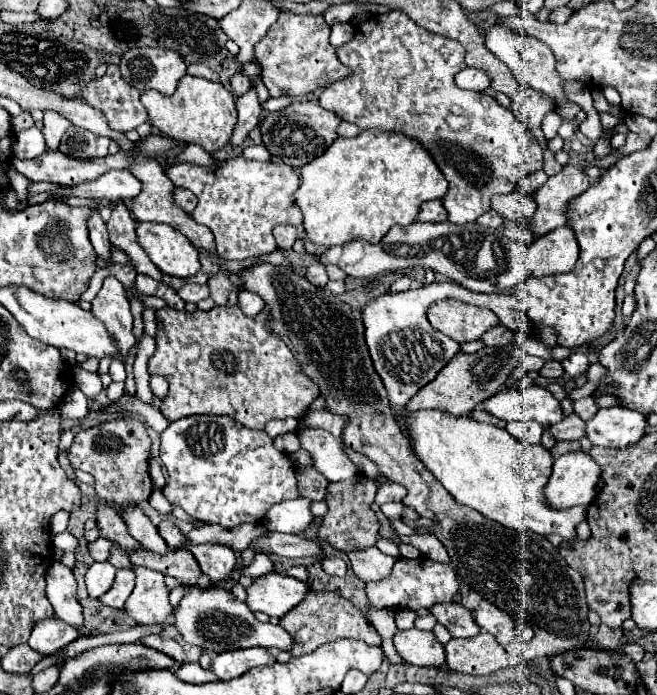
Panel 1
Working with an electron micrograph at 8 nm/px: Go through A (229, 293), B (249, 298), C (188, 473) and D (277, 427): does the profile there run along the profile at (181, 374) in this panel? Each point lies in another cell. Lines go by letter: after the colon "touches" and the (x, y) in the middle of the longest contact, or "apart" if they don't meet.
A: touches (226, 306)
B: touches (248, 314)
C: touches (219, 415)
D: touches (281, 419)

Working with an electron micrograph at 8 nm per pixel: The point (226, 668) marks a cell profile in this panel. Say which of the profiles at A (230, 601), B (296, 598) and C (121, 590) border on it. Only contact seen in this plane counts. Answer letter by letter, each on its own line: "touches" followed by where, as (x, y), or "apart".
A: touches (240, 648)
B: apart
C: apart

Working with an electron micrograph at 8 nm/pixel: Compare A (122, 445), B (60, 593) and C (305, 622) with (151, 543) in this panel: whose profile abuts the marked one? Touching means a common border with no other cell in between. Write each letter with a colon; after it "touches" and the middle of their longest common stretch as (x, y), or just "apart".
A: touches (127, 507)
B: apart
C: apart

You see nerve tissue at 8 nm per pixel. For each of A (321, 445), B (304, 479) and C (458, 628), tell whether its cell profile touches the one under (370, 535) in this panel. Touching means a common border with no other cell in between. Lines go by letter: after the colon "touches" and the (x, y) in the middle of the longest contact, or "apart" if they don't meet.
A: touches (343, 480)
B: touches (326, 491)
C: apart

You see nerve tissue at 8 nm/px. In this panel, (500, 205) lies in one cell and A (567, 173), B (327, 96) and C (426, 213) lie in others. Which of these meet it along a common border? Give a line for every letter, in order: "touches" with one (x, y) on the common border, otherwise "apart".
A: touches (535, 214)
B: touches (500, 195)
C: apart

